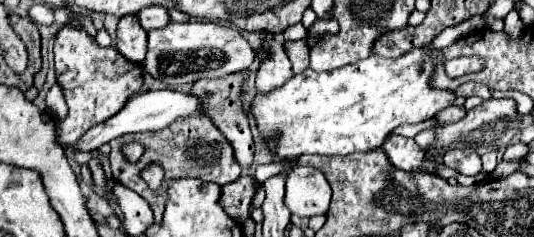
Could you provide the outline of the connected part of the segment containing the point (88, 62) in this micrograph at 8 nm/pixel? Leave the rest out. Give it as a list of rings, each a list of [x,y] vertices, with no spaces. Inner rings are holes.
[[[62,24],[56,32],[54,60],[56,78],[64,88],[68,102],[68,116],[56,126],[60,144],[74,144],[84,132],[88,132],[88,128],[112,118],[134,94],[140,92],[144,84],[144,66],[140,62],[124,58],[114,46],[102,48],[82,28],[74,28],[70,24]]]

